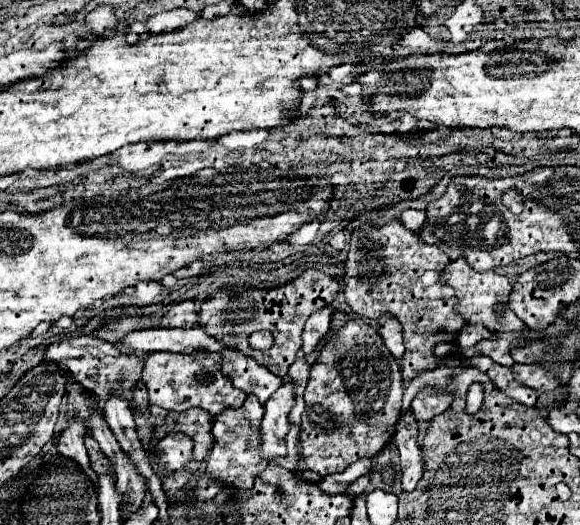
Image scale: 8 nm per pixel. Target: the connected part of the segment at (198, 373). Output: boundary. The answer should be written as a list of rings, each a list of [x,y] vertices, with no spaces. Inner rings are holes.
[[[195,350],[191,354],[171,354],[171,352],[153,352],[145,356],[145,366],[141,372],[143,382],[149,390],[149,402],[165,410],[185,412],[193,406],[201,406],[211,414],[219,414],[225,408],[237,408],[245,402],[247,394],[233,386],[231,378],[223,374],[223,354]]]

